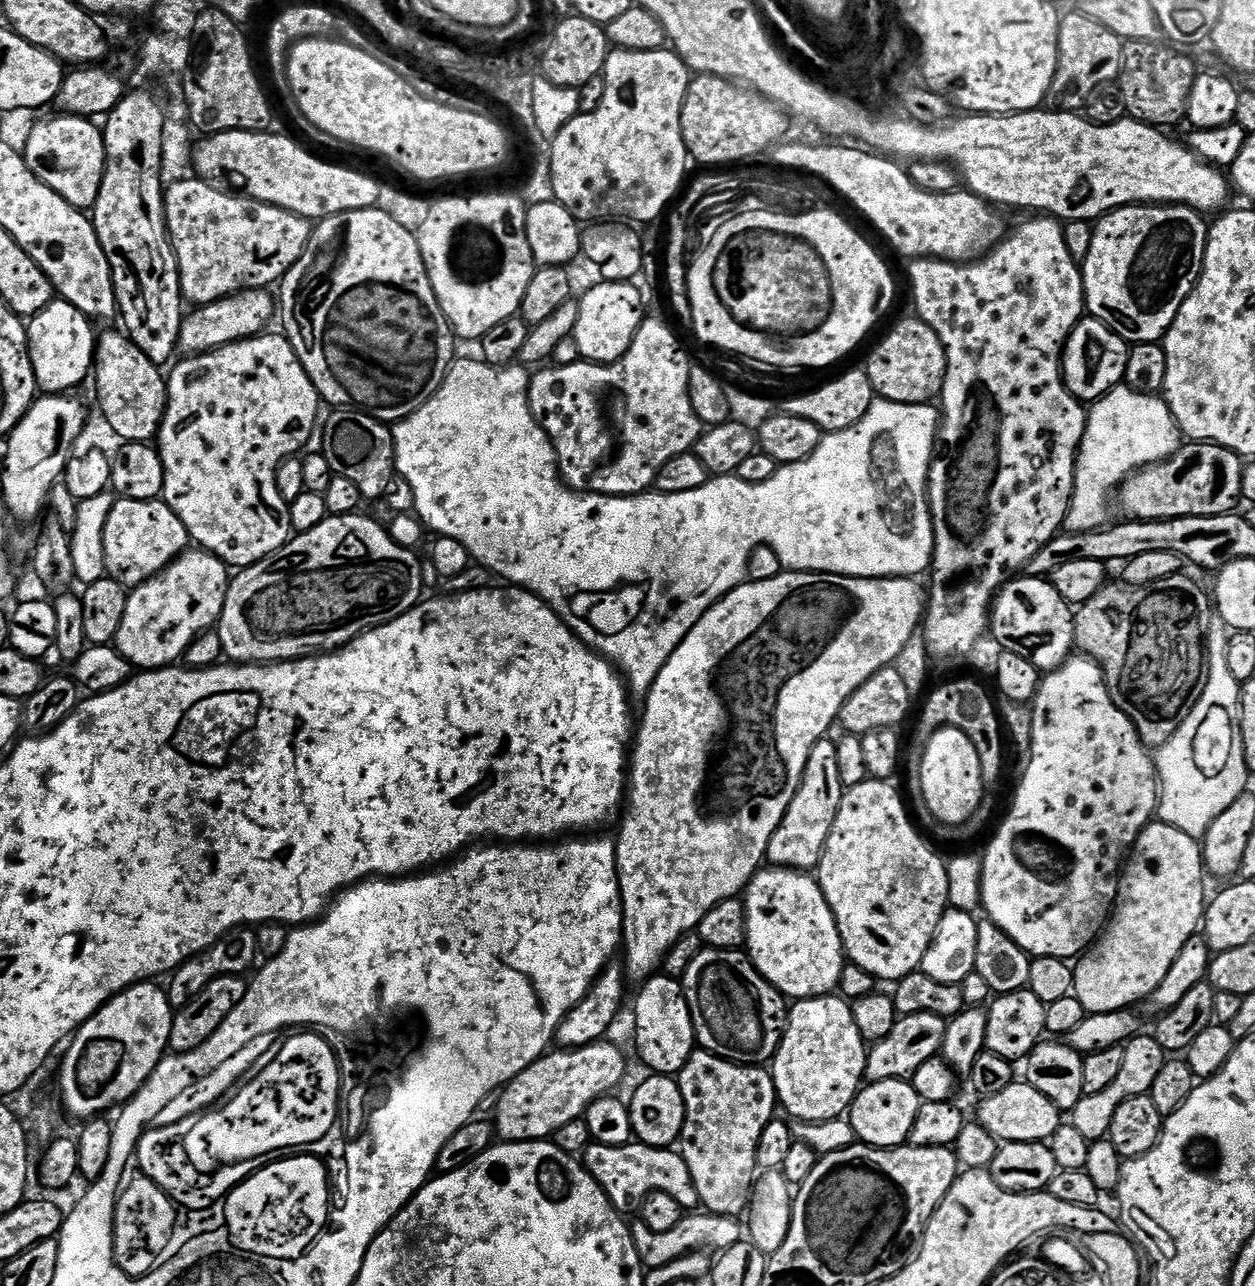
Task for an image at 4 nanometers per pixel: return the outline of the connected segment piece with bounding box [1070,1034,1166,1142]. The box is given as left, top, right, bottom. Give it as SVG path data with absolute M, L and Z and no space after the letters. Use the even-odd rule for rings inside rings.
M1139 1034L1132 1037L1123 1045L1123 1049L1126 1059L1122 1062L1122 1071L1118 1073L1118 1079L1111 1086L1106 1086L1106 1090L1101 1090L1099 1094L1083 1096L1078 1102L1078 1106L1074 1106L1070 1113L1070 1125L1089 1142L1107 1137L1110 1122L1114 1122L1114 1110L1118 1110L1118 1106L1122 1106L1122 1102L1126 1102L1126 1098L1147 1096L1151 1093L1154 1078L1158 1078L1158 1070L1162 1070L1166 1059L1164 1049L1152 1034L1148 1034L1148 1036Z

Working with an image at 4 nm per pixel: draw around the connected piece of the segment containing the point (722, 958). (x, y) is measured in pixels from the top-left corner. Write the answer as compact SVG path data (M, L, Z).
M705 947L682 978L693 1016L696 1044L735 1064L764 1066L775 1056L788 1027L789 1001L740 950Z

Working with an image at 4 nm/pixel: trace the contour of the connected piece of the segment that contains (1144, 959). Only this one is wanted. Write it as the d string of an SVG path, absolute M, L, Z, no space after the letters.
M1163 822L1145 823L1121 871L1111 919L1092 947L1074 964L1072 990L1078 1002L1082 1002L1085 1013L1100 1015L1131 1009L1158 990L1162 978L1166 978L1170 966L1174 966L1174 958L1182 954L1182 946L1201 931L1206 907L1204 880L1204 853L1197 837L1182 834L1182 830Z

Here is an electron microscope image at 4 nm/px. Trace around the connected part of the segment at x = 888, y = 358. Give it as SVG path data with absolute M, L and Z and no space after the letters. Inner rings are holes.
M919 318L904 320L868 356L866 371L875 395L899 404L927 404L944 389L944 347L938 334Z

